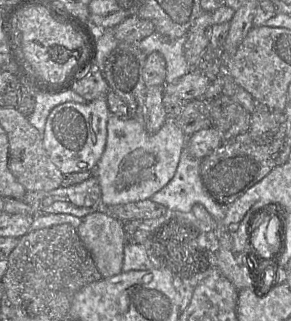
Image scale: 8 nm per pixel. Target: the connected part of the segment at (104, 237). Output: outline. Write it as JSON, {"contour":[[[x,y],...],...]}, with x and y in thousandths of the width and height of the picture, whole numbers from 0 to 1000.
{"contour":[[[333,657],[285,676],[261,717],[354,866],[419,847],[433,723],[416,688]]]}

